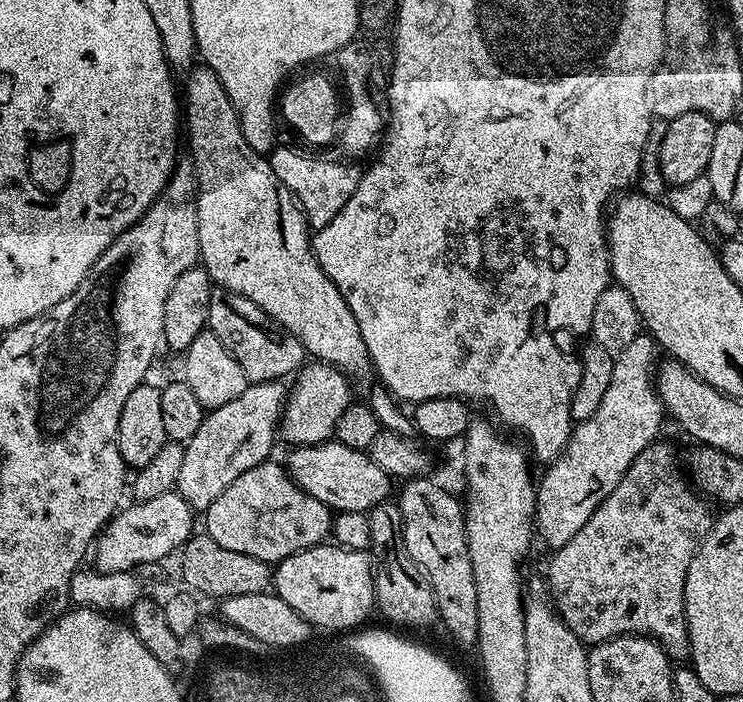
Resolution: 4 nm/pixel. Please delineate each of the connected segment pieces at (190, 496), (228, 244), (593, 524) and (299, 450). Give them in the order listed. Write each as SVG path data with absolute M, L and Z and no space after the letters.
M279 380L249 384L234 402L211 409L202 426L184 444L182 470L178 473L175 491L197 513L207 513L208 507L246 470L258 466L273 455L272 443L278 440L280 415L288 399L289 389Z
M206 66L193 67L185 76L188 77L184 84L182 80L182 120L186 125L186 136L188 132L188 148L192 151L190 163L196 170L199 263L207 270L213 285L234 294L242 294L242 298L250 298L254 306L262 306L262 310L266 310L274 322L278 322L290 334L294 334L298 342L302 342L309 357L331 364L344 373L359 395L361 392L368 396L364 397L368 408L374 410L374 418L378 418L383 431L411 439L416 432L413 417L409 413L407 416L392 393L378 382L372 359L366 350L366 342L362 342L358 322L350 306L346 306L346 298L342 298L338 286L334 286L322 266L318 266L312 252L308 221L304 219L290 190L278 182L271 159L265 153L254 150L250 142L246 142L240 119L230 102L230 94L226 94L226 86L222 86L222 82L218 82L218 74Z
M663 442L651 444L634 458L622 482L618 482L602 506L594 510L590 522L586 522L570 542L551 553L546 575L547 595L556 615L585 645L600 644L616 636L651 636L669 657L689 655L684 609L686 574L696 551L708 537L714 512L708 509L709 501L703 495L688 488L676 488L676 456L671 446Z
M335 440L323 444L305 444L291 449L286 459L288 475L306 494L318 498L326 507L336 512L366 512L389 499L393 481L368 457L367 451L351 448Z

